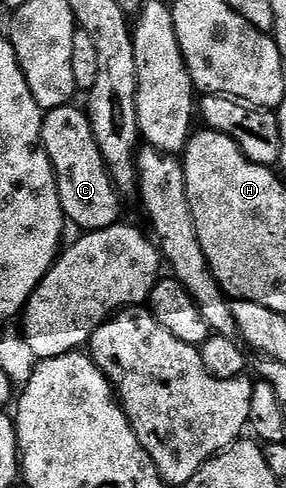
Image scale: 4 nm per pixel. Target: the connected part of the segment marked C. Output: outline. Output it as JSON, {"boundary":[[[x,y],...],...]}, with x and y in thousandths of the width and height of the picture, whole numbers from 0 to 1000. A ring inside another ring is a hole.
{"boundary":[[[252,211],[168,223],[143,250],[143,301],[185,342],[206,389],[206,414],[227,449],[269,471],[343,475],[427,449],[413,387],[381,361],[360,316],[332,291],[325,254],[294,219],[255,221]],[[413,402],[413,404],[409,404]]]}

